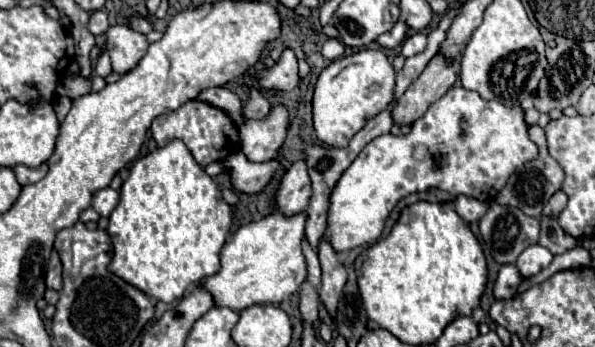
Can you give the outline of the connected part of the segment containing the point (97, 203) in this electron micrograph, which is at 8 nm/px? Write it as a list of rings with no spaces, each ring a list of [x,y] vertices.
[[[103,188],[93,194],[93,208],[99,216],[109,216],[117,204],[119,204],[119,192],[115,192],[113,188]]]

